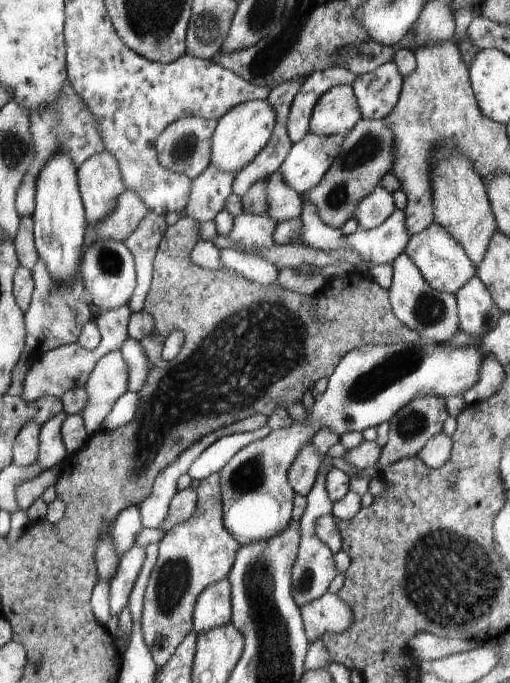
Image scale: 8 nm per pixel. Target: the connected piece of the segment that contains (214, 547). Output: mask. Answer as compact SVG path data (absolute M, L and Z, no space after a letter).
M218 473L200 480L196 488L197 502L194 514L182 524L174 526L164 538L158 542L158 560L154 564L154 570L150 574L146 590L144 590L144 604L141 618L141 629L144 642L148 646L156 666L161 667L170 660L170 656L176 652L178 645L186 638L186 635L193 629L192 614L204 588L222 582L230 574L236 552L241 544L238 544L232 534L224 528L224 511L222 508L222 491L220 490L220 476Z

